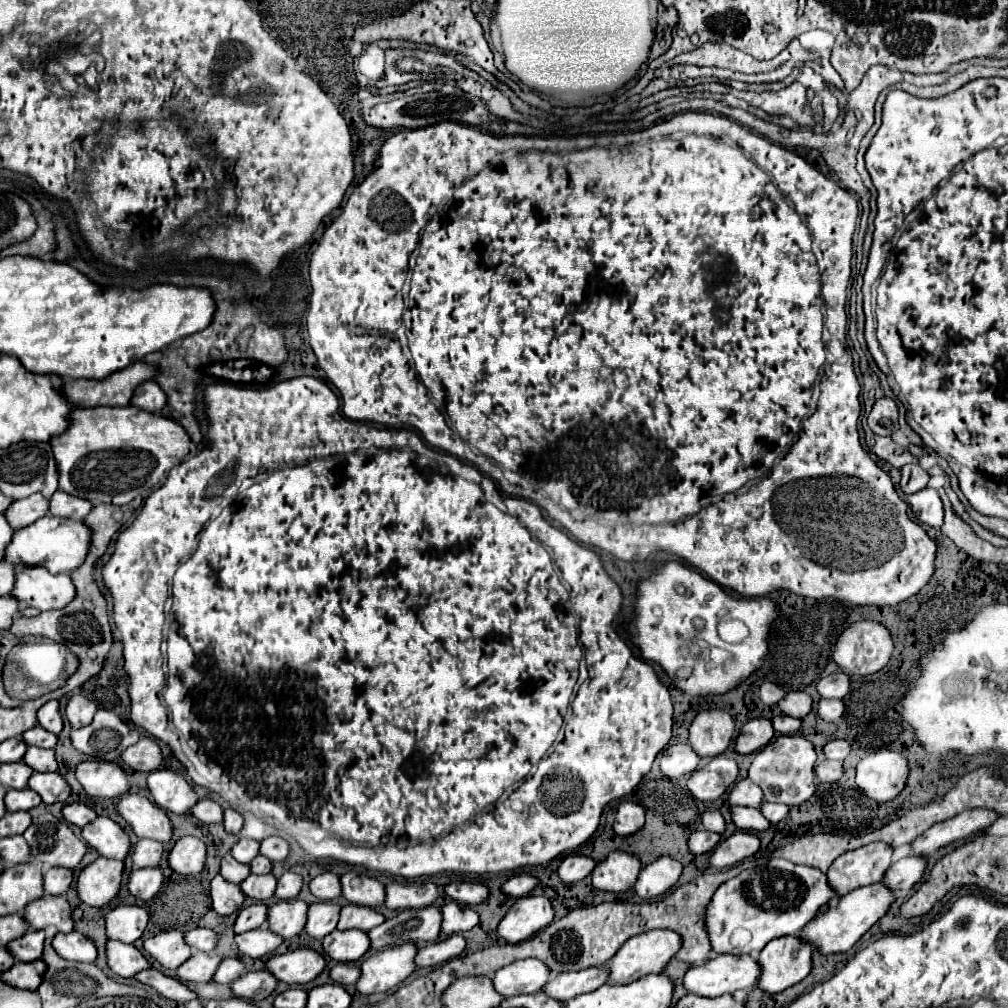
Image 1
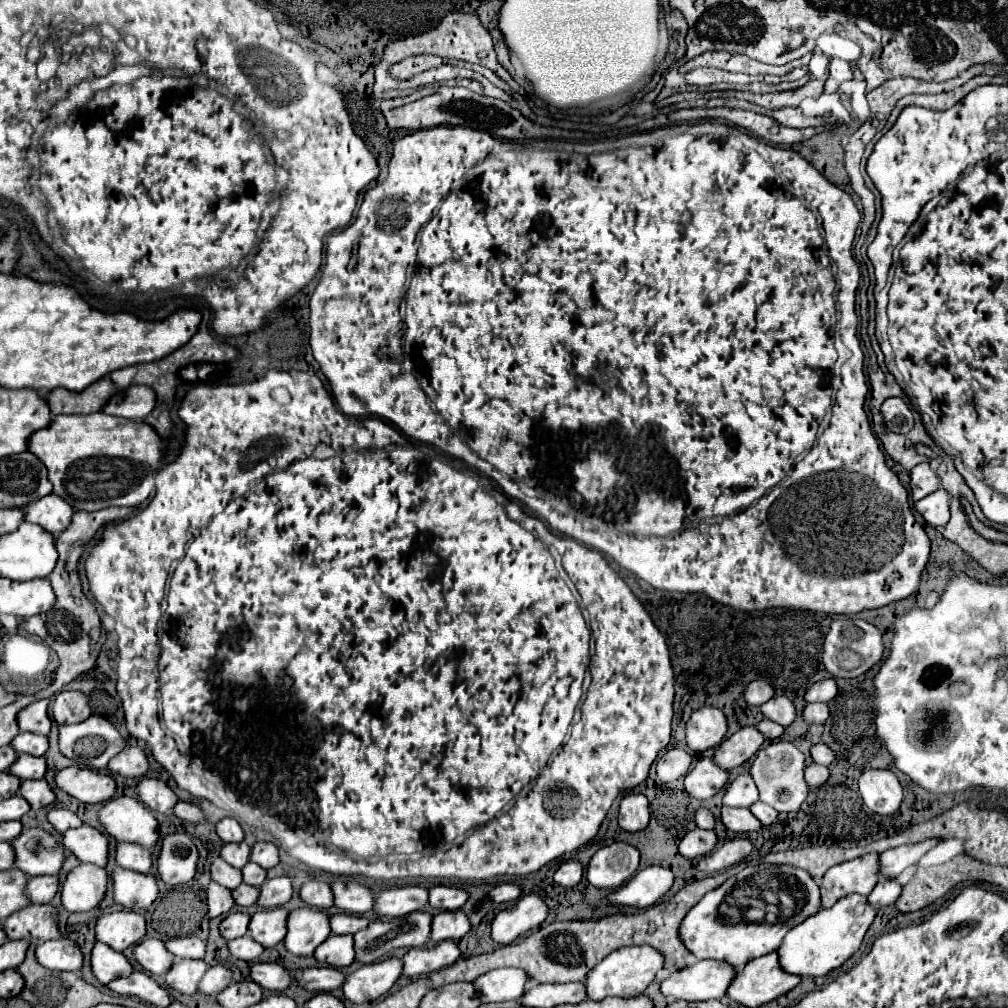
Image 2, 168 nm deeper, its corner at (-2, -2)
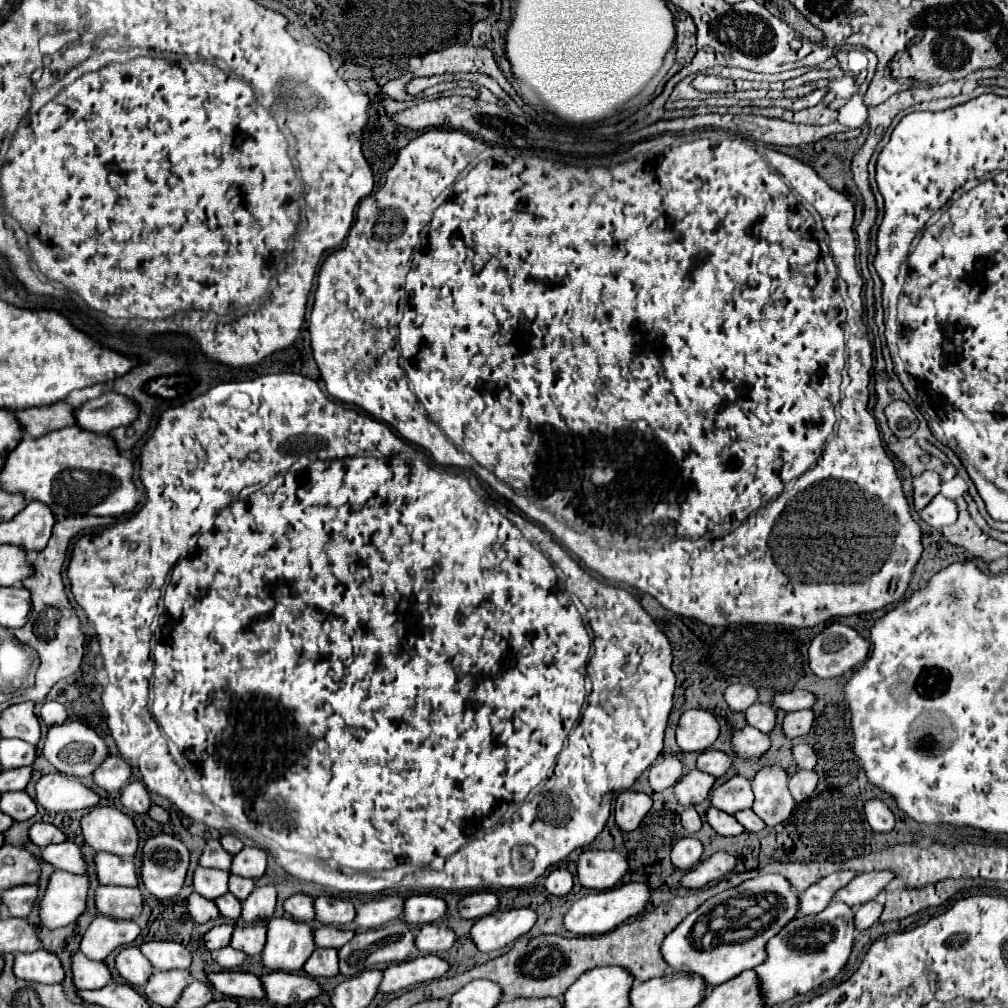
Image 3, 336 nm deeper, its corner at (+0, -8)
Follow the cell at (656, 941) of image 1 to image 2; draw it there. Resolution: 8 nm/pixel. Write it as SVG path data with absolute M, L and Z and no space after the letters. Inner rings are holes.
M649 944L641 946L625 946L615 952L611 952L605 960L601 960L591 972L587 974L585 986L587 986L587 996L591 1000L603 1000L607 996L623 996L623 998L633 998L645 992L645 988L655 980L655 974L663 968L663 954L655 952Z

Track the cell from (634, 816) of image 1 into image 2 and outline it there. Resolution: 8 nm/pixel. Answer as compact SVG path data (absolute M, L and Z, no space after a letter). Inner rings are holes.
M627 794L619 804L619 826L625 832L639 832L649 824L649 802L643 794Z

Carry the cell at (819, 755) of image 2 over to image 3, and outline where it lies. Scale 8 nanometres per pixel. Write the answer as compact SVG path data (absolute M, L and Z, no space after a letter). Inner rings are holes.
M803 742L795 744L791 748L791 754L793 754L793 760L795 760L795 764L799 768L803 768L803 770L813 770L815 768L817 756L815 756L815 752L813 752L813 748L809 744L803 744Z

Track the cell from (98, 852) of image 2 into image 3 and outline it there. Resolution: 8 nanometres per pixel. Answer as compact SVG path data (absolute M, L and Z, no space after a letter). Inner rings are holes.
M75 842L49 844L41 850L41 860L53 864L57 870L65 870L71 874L85 874L85 860L81 856L81 848Z

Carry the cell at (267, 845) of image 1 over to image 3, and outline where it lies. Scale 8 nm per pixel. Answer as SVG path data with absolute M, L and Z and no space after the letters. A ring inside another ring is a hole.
M245 846L239 854L233 856L231 862L231 874L243 876L243 878L261 878L267 868L267 854L261 848Z

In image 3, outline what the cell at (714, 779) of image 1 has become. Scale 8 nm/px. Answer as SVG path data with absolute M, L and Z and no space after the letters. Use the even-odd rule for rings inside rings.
M691 770L675 784L673 794L683 806L697 806L709 796L713 782L715 778L711 774L705 774L701 770Z

